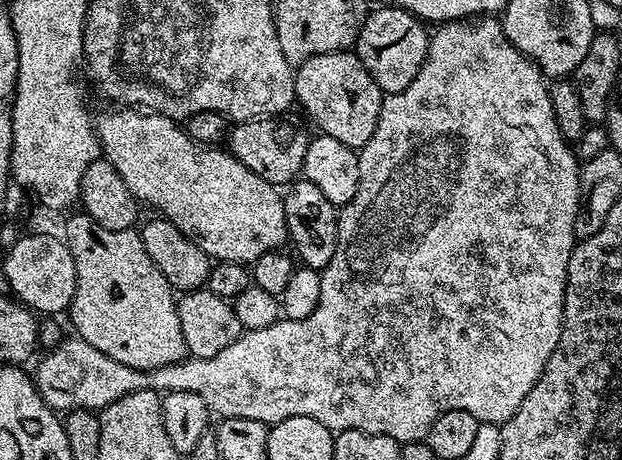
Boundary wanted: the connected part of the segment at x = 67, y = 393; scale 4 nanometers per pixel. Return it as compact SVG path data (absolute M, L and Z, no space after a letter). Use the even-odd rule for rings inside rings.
M477 16L472 20L458 20L440 23L429 35L427 56L411 84L398 94L387 94L381 99L379 124L371 132L371 140L361 147L359 160L359 188L355 196L337 215L337 243L331 264L320 271L319 305L307 320L285 318L271 324L271 328L246 330L235 344L227 344L223 352L210 358L187 356L181 362L167 364L154 370L127 368L119 360L111 360L107 352L91 348L82 338L66 337L59 345L52 347L49 354L37 366L35 381L37 391L45 403L58 412L70 410L91 410L100 412L107 404L119 400L127 392L156 390L162 395L171 392L195 392L207 404L207 408L218 419L246 418L266 424L282 422L291 416L311 416L319 420L327 429L358 430L379 436L391 436L391 440L402 444L420 442L431 432L431 424L443 416L443 412L458 410L471 412L478 422L506 422L523 404L523 396L535 388L551 352L559 344L559 332L563 324L563 304L567 284L567 264L575 245L575 216L581 207L581 167L574 147L565 141L565 134L559 128L555 112L551 108L551 96L547 79L540 68L533 63L511 40L507 40L500 21L493 16Z

